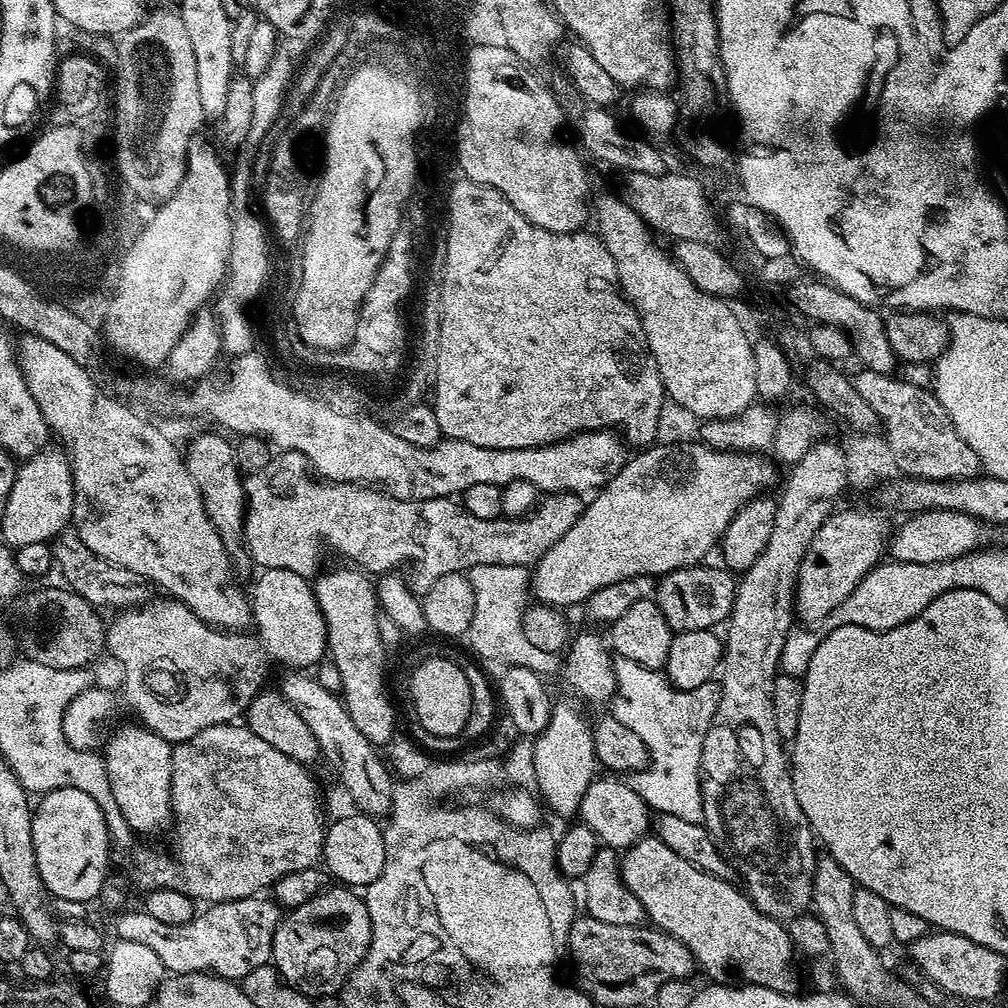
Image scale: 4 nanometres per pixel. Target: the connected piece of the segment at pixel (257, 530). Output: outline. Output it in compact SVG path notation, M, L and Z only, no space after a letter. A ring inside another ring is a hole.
M287 450L273 455L272 461L262 470L247 473L246 479L244 480L244 494L246 497L246 511L244 514L243 543L246 545L246 548L248 544L248 552L252 555L253 562L260 564L259 567L261 569L277 568L278 570L294 570L294 574L302 574L306 578L312 578L321 571L320 559L323 558L324 551L326 551L328 547L332 547L338 555L345 556L345 558L348 559L345 561L359 566L363 571L369 574L386 574L391 570L399 569L396 568L399 564L412 564L413 570L416 571L417 578L420 579L421 589L424 590L434 586L435 580L442 578L443 575L454 574L455 572L467 573L469 570L479 565L494 566L496 564L499 567L525 567L539 564L541 558L551 550L554 544L573 529L574 522L578 522L578 518L584 513L586 507L585 501L575 492L554 492L545 495L543 499L537 503L534 511L527 516L521 516L519 518L501 518L485 522L482 518L473 518L464 507L452 498L441 498L439 500L393 500L387 492L376 486L369 486L367 484L338 484L329 482L323 478L317 478L310 471L310 465L301 452L290 452Z

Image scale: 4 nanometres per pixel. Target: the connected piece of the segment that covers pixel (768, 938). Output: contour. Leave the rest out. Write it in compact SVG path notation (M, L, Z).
M645 838L623 853L620 876L659 931L684 943L712 982L739 982L791 993L794 945L781 921L762 914L739 887L678 858L670 846Z

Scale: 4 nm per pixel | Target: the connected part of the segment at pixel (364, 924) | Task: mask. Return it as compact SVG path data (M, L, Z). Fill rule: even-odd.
M344 886L329 887L310 902L291 909L281 919L278 930L274 934L271 963L279 970L287 984L293 984L305 996L313 998L336 996L368 952L372 941L370 914L366 910L363 899L352 892L355 891Z

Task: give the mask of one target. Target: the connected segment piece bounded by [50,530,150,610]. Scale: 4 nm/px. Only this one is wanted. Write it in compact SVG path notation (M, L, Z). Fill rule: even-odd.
M65 530L60 533L59 537L51 541L52 558L55 567L64 575L63 583L71 591L76 592L86 602L90 602L97 609L116 608L112 610L127 610L145 603L148 596L149 581L144 580L134 570L126 570L126 566L118 566L114 562L106 562L82 538L76 535L75 531Z

